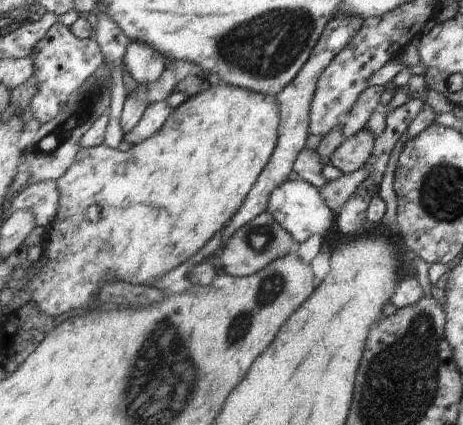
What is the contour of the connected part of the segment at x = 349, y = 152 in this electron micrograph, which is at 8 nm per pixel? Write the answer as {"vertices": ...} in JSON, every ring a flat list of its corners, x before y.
{"vertices":[[362,128,354,135,344,138,343,142,329,155,327,163,343,174,359,170,370,155,373,139,373,134]]}

